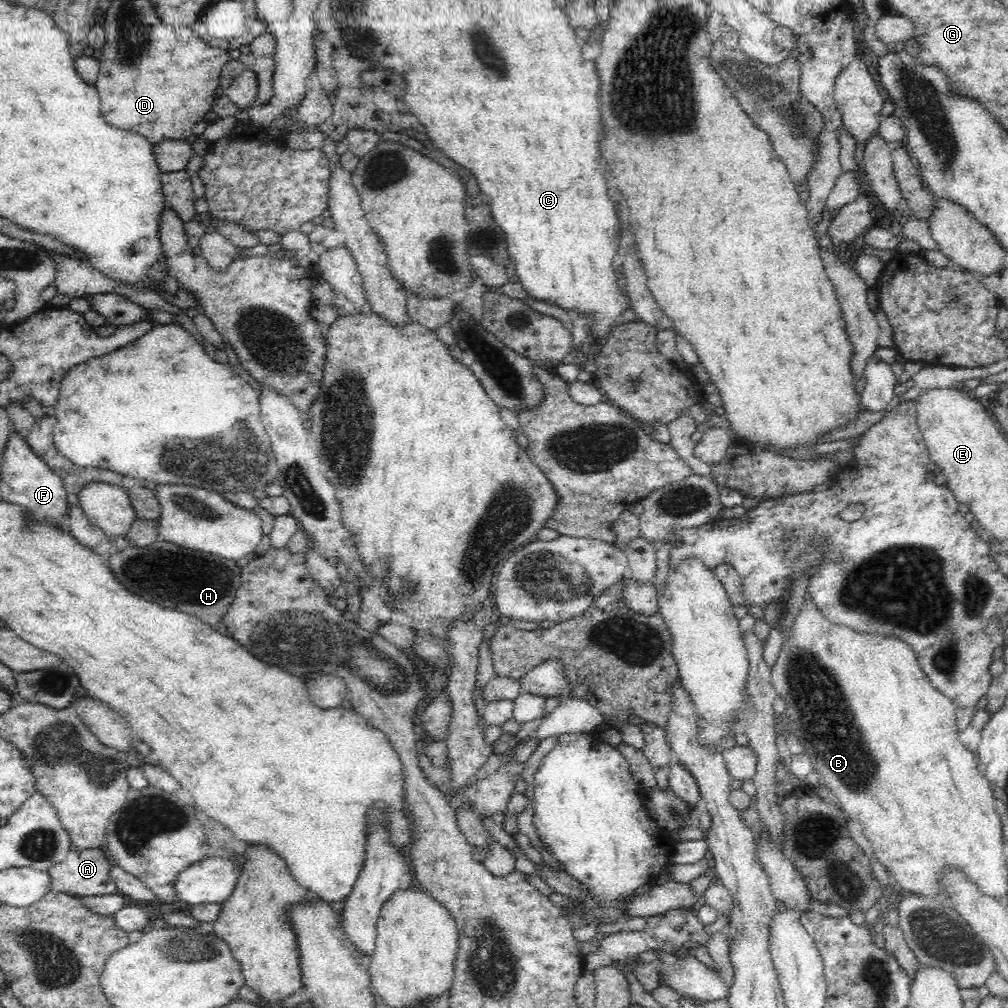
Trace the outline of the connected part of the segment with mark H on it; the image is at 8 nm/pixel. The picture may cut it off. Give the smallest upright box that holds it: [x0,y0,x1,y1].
[106,540,241,626]

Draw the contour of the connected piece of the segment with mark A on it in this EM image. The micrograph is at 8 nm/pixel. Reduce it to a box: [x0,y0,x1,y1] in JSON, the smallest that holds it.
[48,848,117,897]

